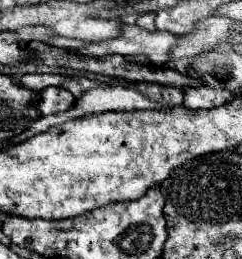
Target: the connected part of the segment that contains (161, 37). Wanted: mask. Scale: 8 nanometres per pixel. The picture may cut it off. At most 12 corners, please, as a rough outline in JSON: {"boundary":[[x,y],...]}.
{"boundary":[[121,25],[109,41],[87,43],[75,53],[105,57],[111,53],[147,53],[161,67],[177,35]]}

